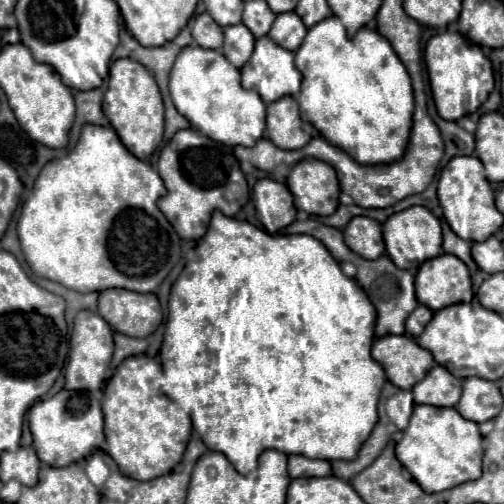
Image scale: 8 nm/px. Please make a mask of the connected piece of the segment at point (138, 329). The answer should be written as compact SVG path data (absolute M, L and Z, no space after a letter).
M106 289L98 299L98 313L114 331L130 337L146 337L162 323L162 309L154 293Z

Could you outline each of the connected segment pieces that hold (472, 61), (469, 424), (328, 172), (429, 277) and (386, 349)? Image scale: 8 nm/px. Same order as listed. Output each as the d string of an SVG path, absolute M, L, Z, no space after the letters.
M444 31L440 35L434 35L424 49L424 61L430 75L432 97L442 119L458 121L460 117L474 113L494 89L490 59L476 43L468 41L458 31Z
M414 405L410 425L396 445L396 457L426 493L438 493L482 475L482 435L478 423L464 419L454 407Z
M302 159L286 179L294 195L294 205L310 215L332 215L338 207L340 185L336 171L318 159Z
M438 255L424 261L416 273L416 297L432 311L474 297L468 267L456 255Z
M388 335L376 339L372 357L400 389L412 389L434 365L432 353L420 347L412 335Z

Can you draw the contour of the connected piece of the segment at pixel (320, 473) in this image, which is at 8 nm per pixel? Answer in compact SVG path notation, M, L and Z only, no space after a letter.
M288 455L288 475L296 477L326 477L332 473L332 465L324 459L310 459L304 455Z

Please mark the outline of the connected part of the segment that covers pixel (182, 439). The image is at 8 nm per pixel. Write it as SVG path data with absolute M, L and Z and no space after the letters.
M138 355L128 357L122 365L118 365L104 389L102 413L108 445L106 453L116 461L120 473L136 481L150 481L170 473L180 463L192 433L192 425L184 425L184 421L190 421L188 413L168 415L168 405L172 401L162 393L160 383L160 363L148 355Z

